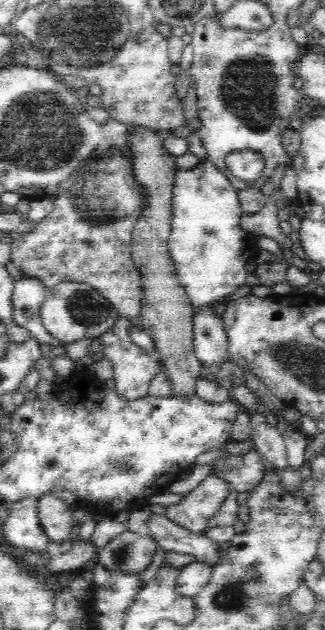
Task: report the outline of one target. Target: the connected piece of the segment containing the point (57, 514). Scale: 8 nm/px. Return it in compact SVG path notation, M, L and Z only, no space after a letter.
M51 491L39 498L38 517L49 540L65 541L73 525L73 506Z

